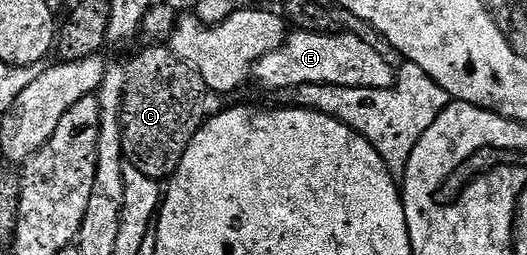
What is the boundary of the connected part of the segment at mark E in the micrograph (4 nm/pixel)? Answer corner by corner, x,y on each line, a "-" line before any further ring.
294,30
276,50
264,54
256,61
252,69
252,80
262,88
287,88
287,90
293,90
305,84
330,84
333,88
393,88
396,68
382,55
381,51
373,49
351,32
339,31
337,34
331,34

